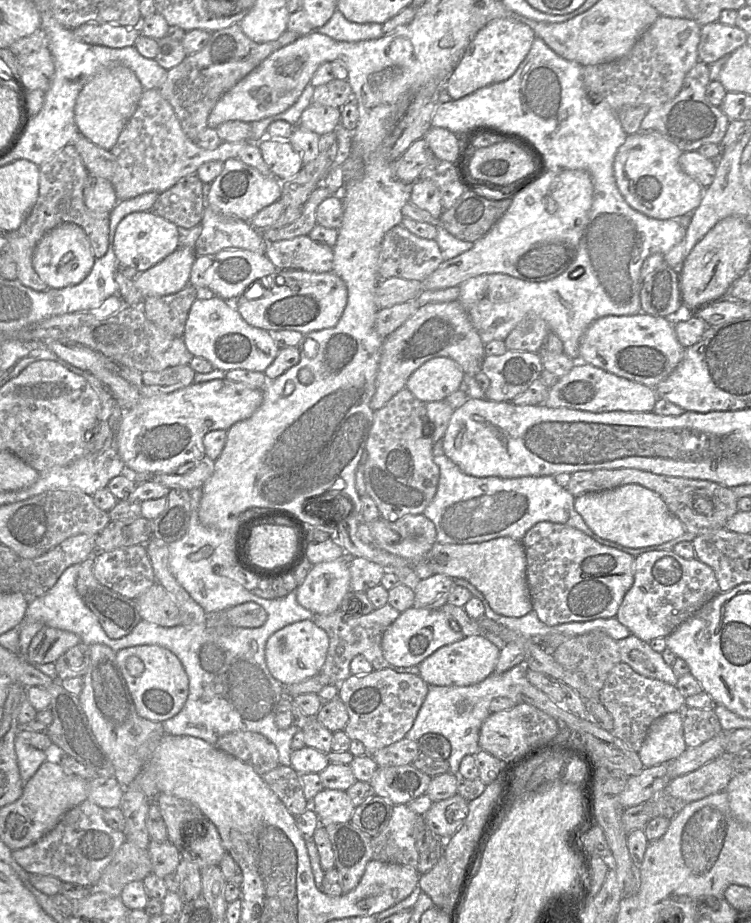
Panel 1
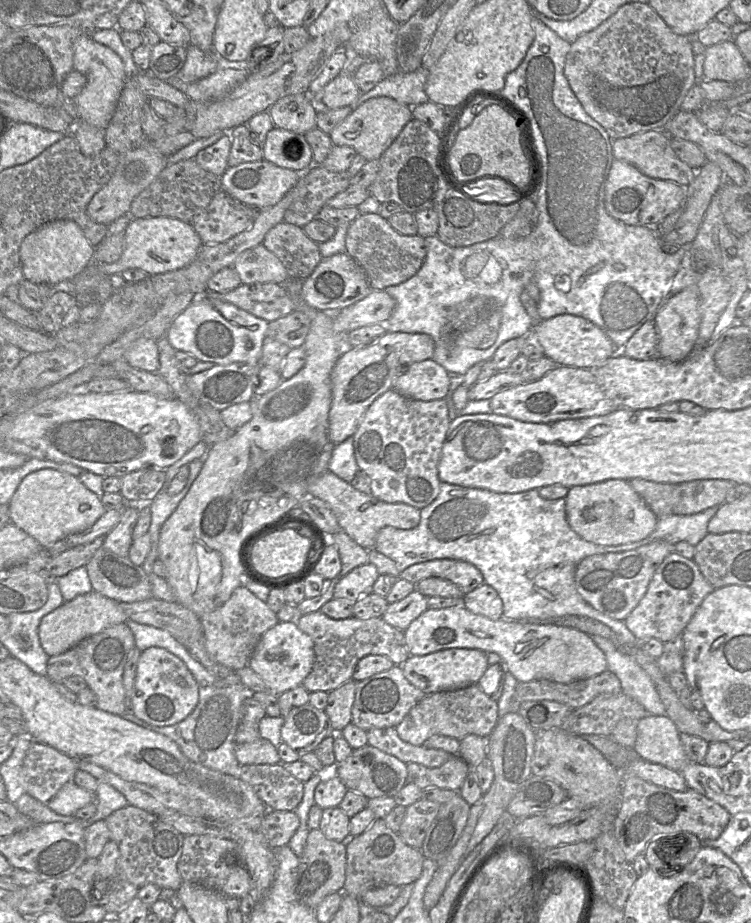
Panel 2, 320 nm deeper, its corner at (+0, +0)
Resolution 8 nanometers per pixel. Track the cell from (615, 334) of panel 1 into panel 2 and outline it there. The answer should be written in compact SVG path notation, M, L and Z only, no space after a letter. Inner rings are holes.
M572 314L541 320L533 325L530 334L542 346L545 356L559 365L596 368L618 352L611 339L597 325Z

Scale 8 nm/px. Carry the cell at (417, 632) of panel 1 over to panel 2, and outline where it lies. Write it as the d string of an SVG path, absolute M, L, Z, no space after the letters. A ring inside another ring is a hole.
M464 605L442 609L427 609L404 631L410 655L421 656L450 648L476 649L496 653L506 670L520 682L549 680L572 683L591 678L607 670L605 654L592 637L577 629L553 622L492 620L474 614Z

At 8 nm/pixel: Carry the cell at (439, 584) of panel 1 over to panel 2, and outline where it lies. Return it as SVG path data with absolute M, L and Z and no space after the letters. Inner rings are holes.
M415 589L404 599L388 604L381 618L389 625L405 631L412 621L428 609L427 601L428 598Z

